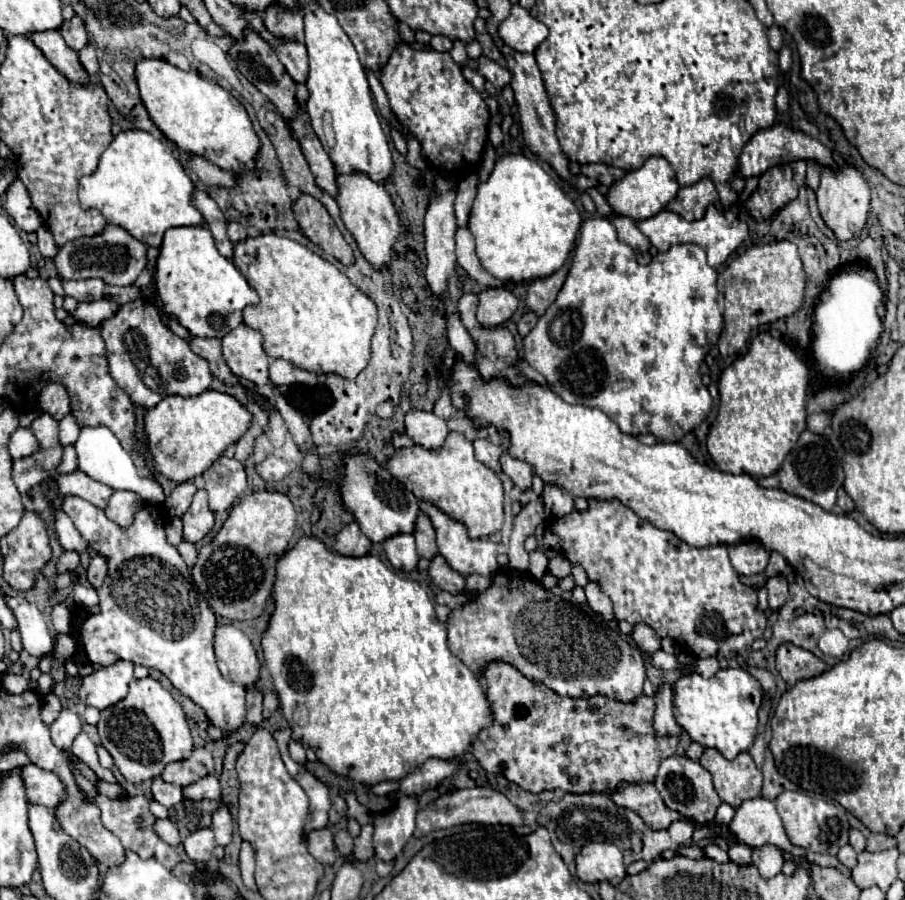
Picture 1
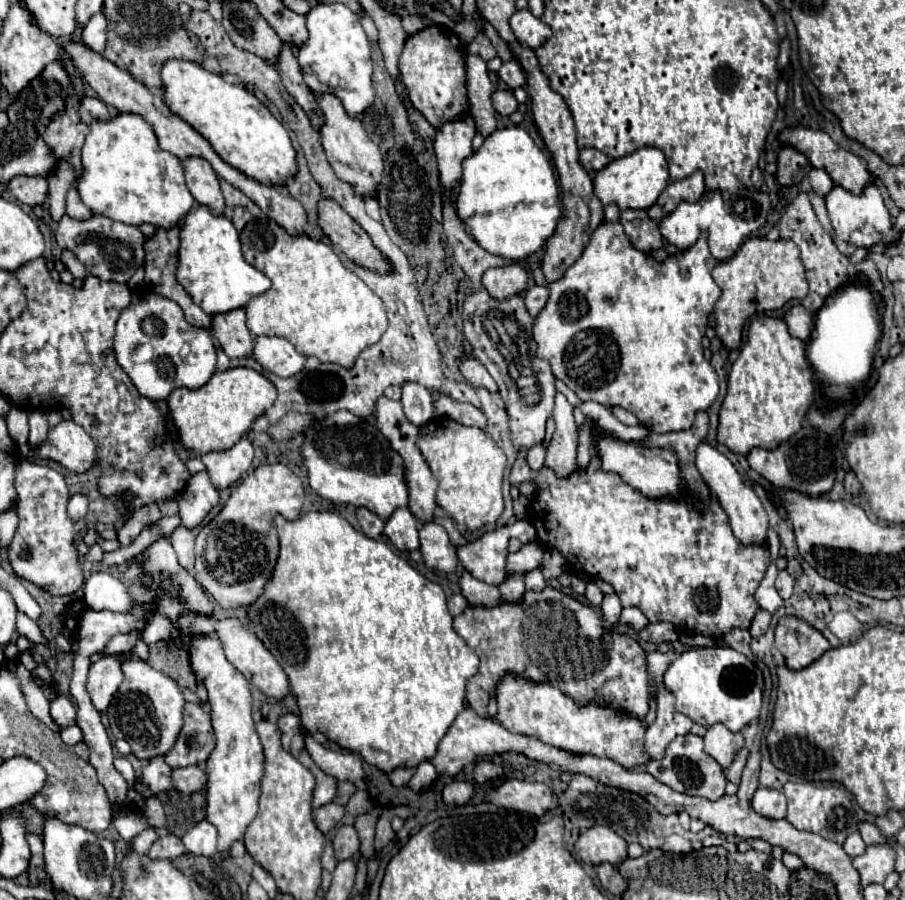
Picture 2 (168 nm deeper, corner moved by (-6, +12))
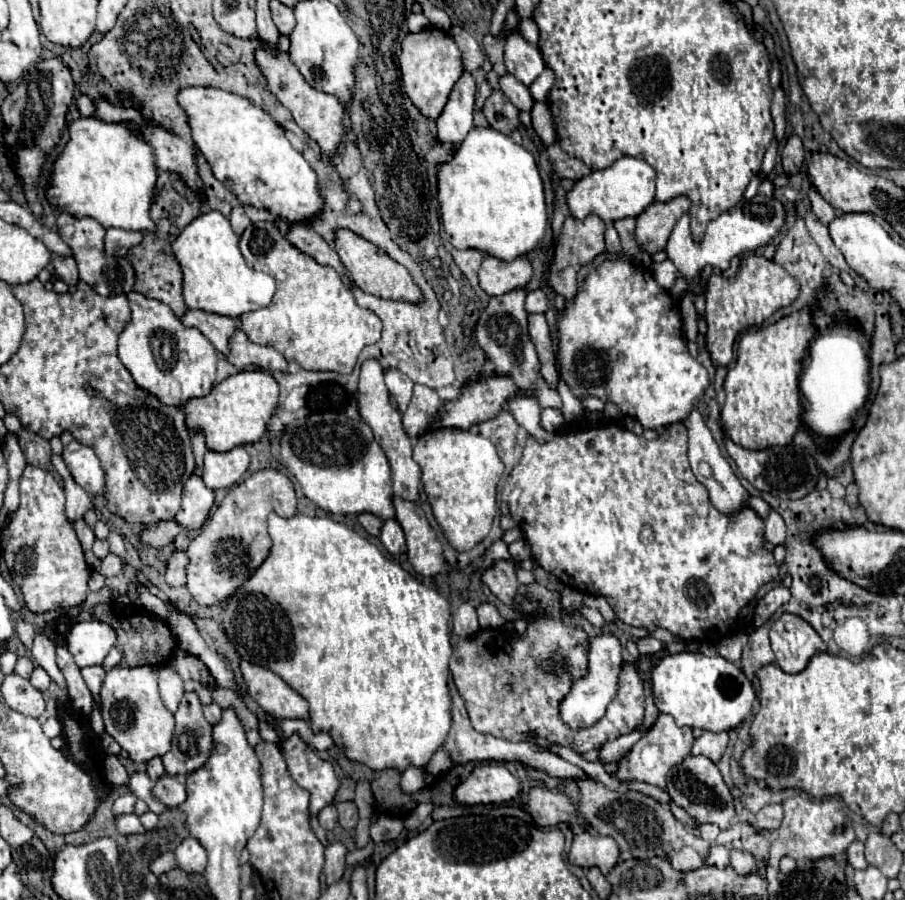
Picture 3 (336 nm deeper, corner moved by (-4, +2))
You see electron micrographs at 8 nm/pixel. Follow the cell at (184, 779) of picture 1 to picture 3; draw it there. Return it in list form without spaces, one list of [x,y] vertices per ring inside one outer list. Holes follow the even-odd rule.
[[[185,692],[179,710],[175,712],[175,732],[173,732],[173,746],[171,750],[163,756],[163,766],[167,774],[191,774],[199,770],[207,758],[213,752],[213,740],[211,740],[211,724],[203,718],[201,702],[195,692]]]

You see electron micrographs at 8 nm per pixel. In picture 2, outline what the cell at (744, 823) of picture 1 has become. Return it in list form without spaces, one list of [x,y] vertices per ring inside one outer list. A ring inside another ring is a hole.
[[[757,788],[753,796],[753,808],[761,816],[775,816],[775,818],[785,818],[787,812],[787,800],[783,792],[771,790],[771,788]]]

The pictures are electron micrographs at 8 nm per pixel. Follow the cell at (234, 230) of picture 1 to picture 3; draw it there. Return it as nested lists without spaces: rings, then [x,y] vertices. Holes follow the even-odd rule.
[[[237,206],[237,208],[233,208],[233,210],[231,210],[229,222],[231,222],[231,226],[233,226],[233,232],[235,232],[237,236],[241,236],[241,234],[243,234],[243,230],[249,226],[249,218],[245,216],[243,206]]]

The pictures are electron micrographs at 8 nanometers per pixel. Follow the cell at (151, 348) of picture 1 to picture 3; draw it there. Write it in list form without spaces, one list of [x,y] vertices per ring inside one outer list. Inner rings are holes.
[[[129,292],[127,298],[129,298],[133,316],[131,316],[131,322],[127,324],[127,328],[119,336],[117,350],[119,350],[119,358],[121,358],[123,366],[131,372],[137,386],[141,386],[149,394],[157,396],[167,406],[183,406],[189,398],[209,394],[215,384],[215,366],[217,366],[217,350],[211,346],[211,342],[199,330],[183,326],[183,322],[163,302],[145,298],[143,294],[137,294],[137,292]]]

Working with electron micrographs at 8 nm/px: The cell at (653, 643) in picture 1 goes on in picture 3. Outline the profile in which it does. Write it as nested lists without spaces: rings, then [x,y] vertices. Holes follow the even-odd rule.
[[[639,638],[637,640],[637,648],[645,656],[645,654],[655,654],[655,652],[663,650],[665,644],[661,640],[657,640],[657,638]]]

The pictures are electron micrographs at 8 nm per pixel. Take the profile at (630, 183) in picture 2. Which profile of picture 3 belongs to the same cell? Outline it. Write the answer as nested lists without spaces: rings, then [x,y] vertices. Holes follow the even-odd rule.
[[[619,158],[615,164],[603,170],[591,172],[587,178],[577,180],[575,188],[567,192],[567,204],[569,212],[575,218],[585,218],[589,214],[597,214],[603,222],[613,224],[627,216],[639,216],[645,212],[655,200],[655,170],[639,158]]]

